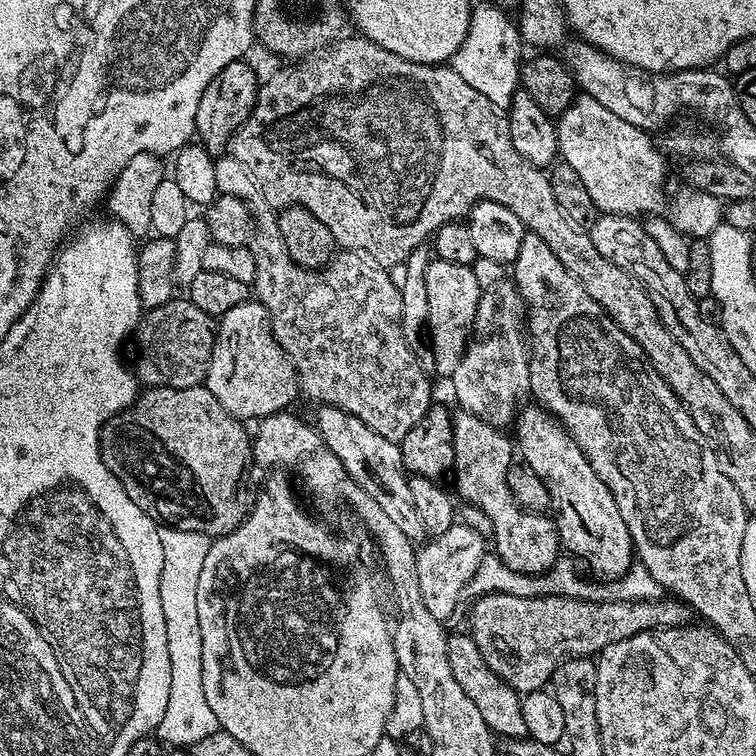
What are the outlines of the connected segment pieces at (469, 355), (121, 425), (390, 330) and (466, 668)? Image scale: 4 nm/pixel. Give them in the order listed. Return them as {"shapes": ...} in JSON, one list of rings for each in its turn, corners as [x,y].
{"shapes":[[[[503,282],[480,293],[468,348],[450,377],[452,392],[469,417],[504,430],[515,421],[520,399],[530,392],[526,309],[515,283]]],[[[207,386],[145,387],[129,408],[123,408],[100,427],[100,453],[102,462],[122,482],[134,506],[169,528],[194,530],[215,538],[232,532],[246,515],[246,508],[240,505],[240,483],[244,480],[244,467],[252,460],[252,441],[249,429],[247,432],[244,428],[247,427],[226,411]]],[[[224,154],[214,163],[214,178],[217,193],[234,195],[251,208],[254,235],[250,247],[256,267],[255,299],[266,306],[272,323],[272,333],[282,350],[292,360],[296,376],[300,379],[300,392],[316,400],[317,405],[338,406],[354,418],[362,418],[370,430],[378,430],[382,438],[399,442],[410,434],[418,418],[434,403],[432,384],[427,380],[426,369],[412,352],[403,334],[401,285],[392,281],[393,273],[383,268],[370,254],[340,250],[319,270],[298,266],[286,250],[282,230],[276,221],[278,212],[261,194],[258,182],[250,170],[238,158]]],[[[449,635],[446,654],[450,658],[450,671],[454,674],[454,679],[458,686],[466,693],[466,698],[478,706],[478,711],[482,713],[482,722],[497,737],[509,736],[512,742],[520,742],[527,737],[526,722],[522,719],[522,696],[512,689],[490,666],[486,666],[486,658],[478,650],[478,646],[472,641],[471,635],[464,636]]]]}

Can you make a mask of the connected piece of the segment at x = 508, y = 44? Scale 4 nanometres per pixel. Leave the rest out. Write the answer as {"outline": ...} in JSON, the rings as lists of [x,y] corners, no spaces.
{"outline":[[[494,2],[471,5],[468,13],[468,29],[466,38],[462,38],[462,46],[452,56],[450,67],[462,77],[478,94],[490,98],[490,102],[501,110],[507,110],[511,98],[520,88],[520,65],[522,41],[520,29],[505,9],[499,8]]]}

